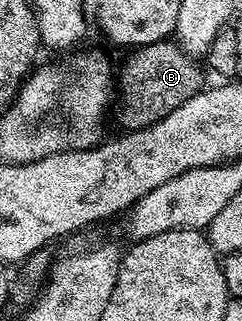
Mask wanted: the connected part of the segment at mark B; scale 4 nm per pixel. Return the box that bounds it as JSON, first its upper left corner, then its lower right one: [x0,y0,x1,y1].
[113,40,204,131]

